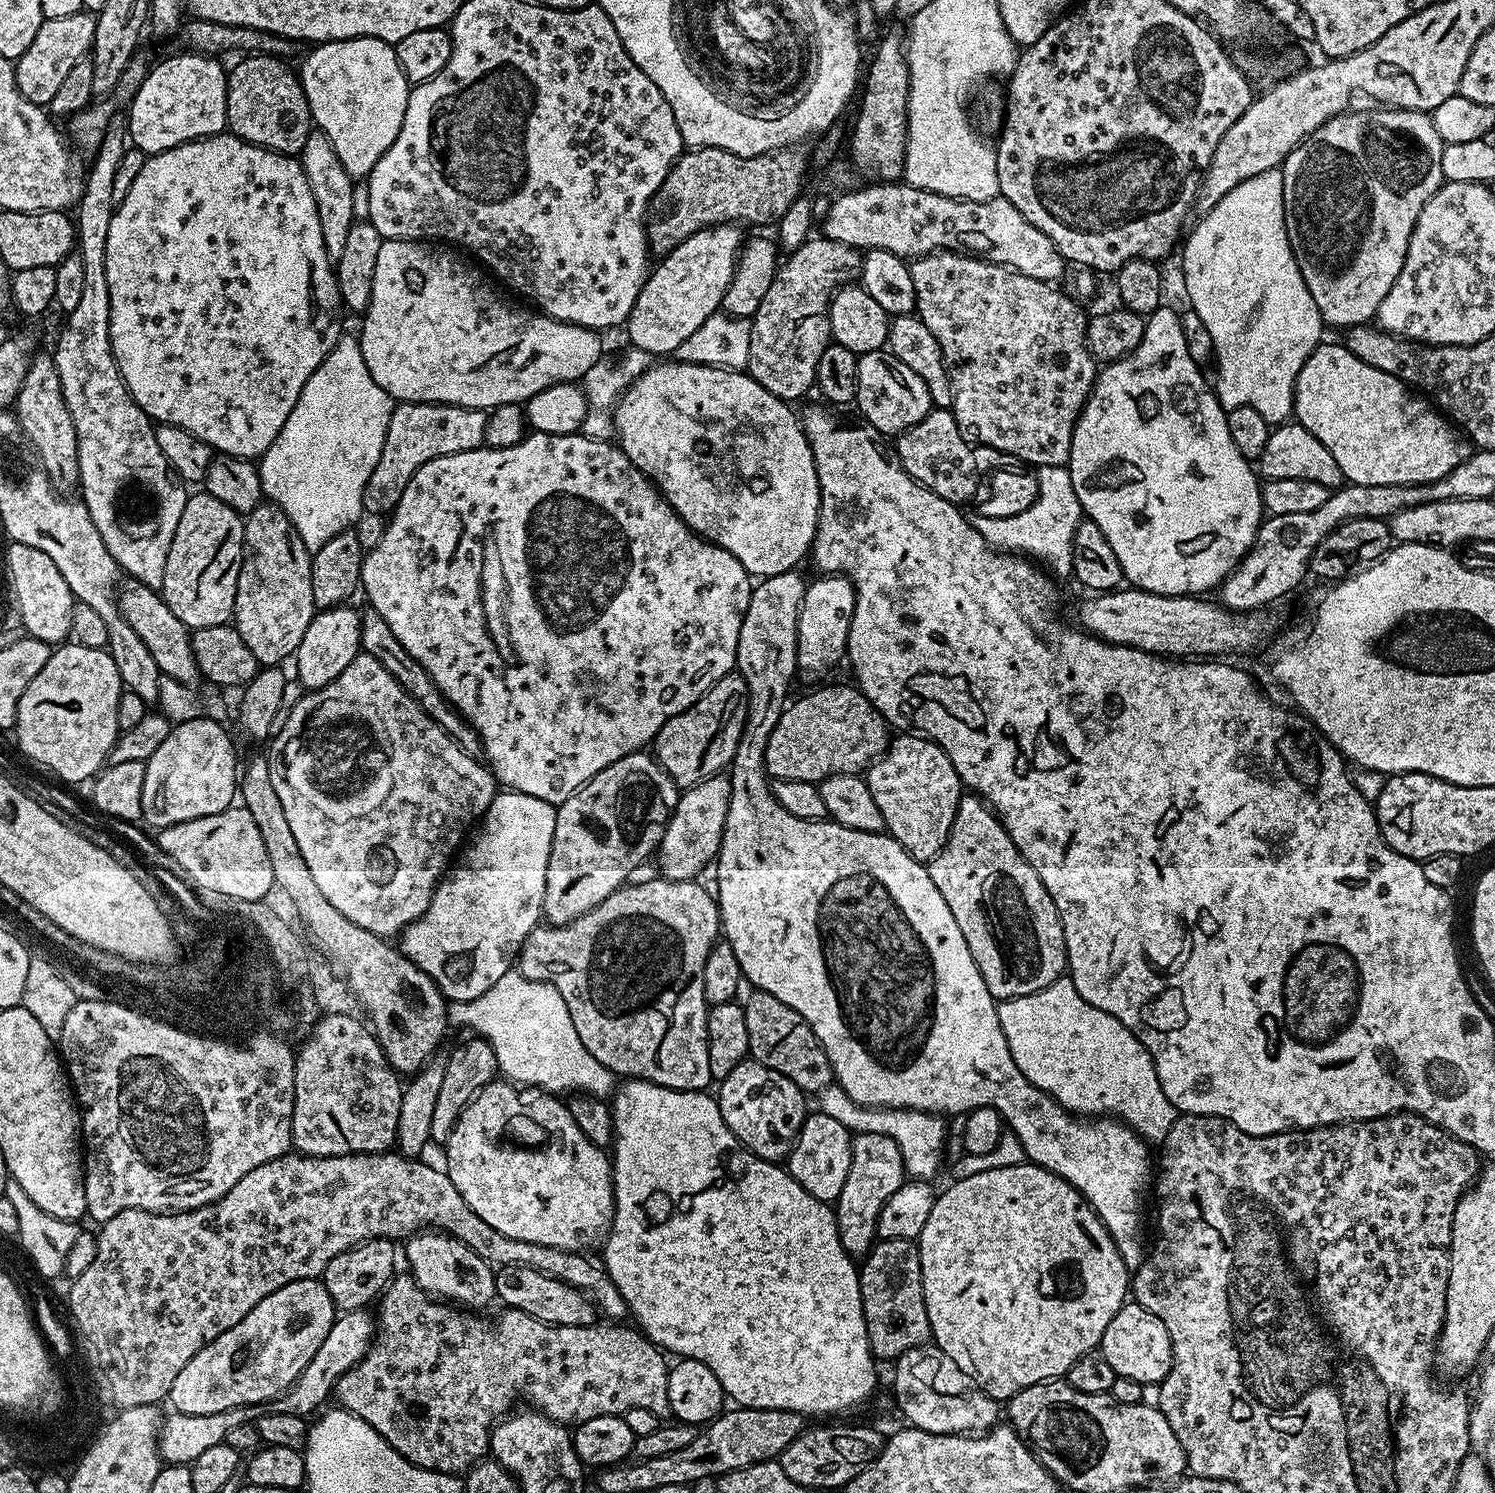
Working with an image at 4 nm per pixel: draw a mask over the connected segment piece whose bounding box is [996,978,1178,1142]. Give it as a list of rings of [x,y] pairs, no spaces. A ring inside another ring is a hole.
[[[1061,978],[1034,994],[1001,1000],[996,1005],[996,1013],[1018,1070],[1022,1070],[1031,1084],[1053,1096],[1067,1112],[1084,1118],[1115,1118],[1148,1142],[1163,1142],[1166,1134],[1170,1134],[1170,1126],[1174,1126],[1178,1113],[1158,1082],[1151,1054],[1118,1018],[1090,1006],[1078,994],[1072,979]]]

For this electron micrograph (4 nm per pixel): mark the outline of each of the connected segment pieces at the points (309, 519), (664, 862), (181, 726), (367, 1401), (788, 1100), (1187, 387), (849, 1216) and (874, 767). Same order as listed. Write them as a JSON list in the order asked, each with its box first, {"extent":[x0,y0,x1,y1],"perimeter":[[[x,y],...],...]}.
[{"extent":[259,335,393,553],"perimeter":[[[341,335],[334,350],[326,354],[322,366],[318,366],[318,370],[310,374],[306,386],[302,386],[302,394],[294,410],[290,410],[290,418],[286,418],[286,426],[282,426],[278,438],[274,438],[272,445],[259,457],[260,481],[265,497],[285,512],[310,553],[322,550],[322,546],[338,534],[355,529],[360,516],[365,515],[366,482],[370,482],[370,474],[374,474],[374,466],[378,466],[393,407],[392,396],[370,378],[359,339],[355,335]]]},{"extent":[658,775,732,880],"perimeter":[[[727,775],[711,776],[693,788],[680,792],[680,800],[674,806],[672,815],[658,845],[658,872],[666,880],[696,880],[704,867],[711,865],[720,855],[720,843],[732,797],[732,781]]]},{"extent":[140,714,238,830],"perimeter":[[[201,714],[192,720],[179,721],[172,732],[150,754],[146,762],[146,782],[142,784],[142,814],[140,820],[148,823],[152,830],[168,828],[178,822],[190,822],[194,818],[206,818],[210,814],[222,814],[233,807],[238,796],[238,764],[236,768],[236,748],[228,737],[221,721]]]},{"extent":[334,1274,670,1473],"perimeter":[[[411,1274],[400,1275],[393,1275],[379,1297],[378,1335],[372,1347],[336,1381],[334,1396],[340,1399],[339,1407],[365,1420],[414,1466],[431,1472],[467,1473],[476,1461],[485,1459],[494,1425],[519,1396],[525,1396],[535,1411],[565,1426],[577,1426],[600,1415],[623,1416],[635,1408],[661,1414],[669,1411],[670,1364],[643,1331],[620,1328],[624,1326],[583,1328],[575,1322],[548,1324],[517,1308],[504,1310],[491,1328],[476,1317],[479,1315],[429,1296]]]},{"extent":[718,1059,805,1162],"perimeter":[[[754,1059],[743,1060],[726,1078],[719,1081],[718,1103],[726,1126],[746,1148],[764,1160],[780,1162],[787,1157],[796,1142],[796,1135],[804,1125],[805,1093],[790,1078],[762,1066]]]},{"extent":[1067,306,1265,596],"perimeter":[[[1156,306],[1151,309],[1152,317],[1147,317],[1144,325],[1144,333],[1142,334],[1142,342],[1138,342],[1138,346],[1128,356],[1123,356],[1121,360],[1113,360],[1111,364],[1099,369],[1096,382],[1092,386],[1092,391],[1088,394],[1088,400],[1084,403],[1084,409],[1080,412],[1080,417],[1076,420],[1074,426],[1074,434],[1072,435],[1072,445],[1070,446],[1070,458],[1067,462],[1067,470],[1070,474],[1070,482],[1074,482],[1074,494],[1078,494],[1078,502],[1080,503],[1081,513],[1087,519],[1098,524],[1098,529],[1102,530],[1102,534],[1106,536],[1106,541],[1110,542],[1113,547],[1114,555],[1118,558],[1123,572],[1123,579],[1127,581],[1133,588],[1140,588],[1143,592],[1153,592],[1154,594],[1162,594],[1163,596],[1191,596],[1193,594],[1208,594],[1208,591],[1215,589],[1223,584],[1225,576],[1236,567],[1238,558],[1243,556],[1248,548],[1254,542],[1256,531],[1260,529],[1262,517],[1265,515],[1264,504],[1260,500],[1261,481],[1258,479],[1257,473],[1254,471],[1253,465],[1246,458],[1242,458],[1242,454],[1238,454],[1238,450],[1234,446],[1234,442],[1230,439],[1230,426],[1228,425],[1227,411],[1220,405],[1215,391],[1204,381],[1201,365],[1194,362],[1194,358],[1190,358],[1190,350],[1186,346],[1186,334],[1182,330],[1182,322],[1180,321],[1181,313],[1175,312],[1172,308],[1164,308],[1165,306]]]},{"extent":[834,1132,905,1258],"perimeter":[[[857,1132],[853,1135],[850,1174],[846,1174],[846,1186],[842,1186],[842,1194],[834,1201],[840,1241],[849,1256],[863,1258],[871,1252],[877,1239],[878,1214],[882,1214],[886,1198],[905,1183],[902,1154],[893,1140],[886,1138],[886,1134]]]},{"extent":[866,734,962,862],"perimeter":[[[900,734],[877,756],[866,769],[866,779],[871,797],[882,814],[887,835],[895,838],[912,857],[921,862],[932,860],[950,834],[954,814],[962,795],[960,775],[954,770],[947,752],[923,734]]]}]

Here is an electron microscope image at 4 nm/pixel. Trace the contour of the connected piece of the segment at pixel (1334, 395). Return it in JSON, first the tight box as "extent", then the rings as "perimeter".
{"extent":[1292,343,1474,486],"perimeter":[[[1321,343],[1320,347],[1314,349],[1306,358],[1306,362],[1302,366],[1302,370],[1296,379],[1296,389],[1294,390],[1294,398],[1292,399],[1292,411],[1294,413],[1295,423],[1301,424],[1306,430],[1310,430],[1310,434],[1314,434],[1314,438],[1318,438],[1318,442],[1322,442],[1322,446],[1326,446],[1326,450],[1330,450],[1330,454],[1334,458],[1334,462],[1338,462],[1338,470],[1342,470],[1345,481],[1358,486],[1410,486],[1411,484],[1433,484],[1442,478],[1446,478],[1446,474],[1450,474],[1450,470],[1454,470],[1458,465],[1468,461],[1468,457],[1472,455],[1474,448],[1471,443],[1462,435],[1459,427],[1453,426],[1427,399],[1421,398],[1409,385],[1404,381],[1394,378],[1390,374],[1386,374],[1382,370],[1378,370],[1374,366],[1370,366],[1366,362],[1362,362],[1362,358],[1358,358],[1343,343],[1328,344]]]}

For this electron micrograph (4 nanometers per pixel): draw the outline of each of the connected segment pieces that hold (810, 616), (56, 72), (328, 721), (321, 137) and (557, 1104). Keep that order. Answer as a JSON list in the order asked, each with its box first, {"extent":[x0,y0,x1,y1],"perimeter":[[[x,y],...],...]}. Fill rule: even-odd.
[{"extent":[796,574,856,672],"perimeter":[[[824,574],[807,585],[800,616],[796,619],[796,663],[799,671],[828,672],[839,660],[845,659],[848,650],[848,635],[854,618],[856,591],[852,581],[843,574]]]},{"extent":[15,10,96,106],"perimeter":[[[87,10],[70,14],[70,18],[44,20],[34,42],[30,42],[26,54],[15,61],[18,90],[30,102],[46,106],[58,94],[66,74],[70,74],[74,64],[85,59],[92,51],[96,37],[96,17]]]},{"extent":[266,654,498,938],"perimeter":[[[363,654],[356,656],[354,662],[350,662],[350,666],[346,666],[346,670],[342,670],[342,674],[338,674],[338,678],[334,678],[334,682],[330,682],[325,688],[305,691],[291,710],[286,726],[271,737],[268,746],[266,755],[270,766],[270,783],[278,794],[278,802],[282,802],[282,811],[298,842],[298,850],[302,850],[302,858],[306,858],[306,866],[310,866],[314,883],[322,889],[322,894],[326,894],[326,902],[330,902],[330,906],[334,906],[338,914],[346,914],[346,918],[362,926],[362,930],[370,930],[375,936],[385,938],[399,937],[409,924],[423,914],[426,906],[430,906],[440,877],[453,863],[470,829],[484,815],[498,791],[498,781],[491,768],[458,747],[448,737],[446,730],[442,730],[438,722],[431,720],[426,710],[422,710],[422,706],[418,706],[418,702],[414,702],[414,698],[410,698],[410,694],[406,694],[406,690],[402,690],[398,682],[394,682],[394,674],[390,674],[390,670],[386,670],[386,666],[378,662],[378,658]]]},{"extent":[298,130,358,262],"perimeter":[[[313,130],[306,138],[306,146],[302,146],[298,159],[304,167],[314,202],[318,206],[318,222],[322,226],[322,242],[326,246],[326,254],[329,260],[335,262],[342,258],[346,234],[350,234],[350,226],[358,216],[355,212],[356,196],[352,193],[353,177],[346,174],[338,154],[334,154],[330,138],[326,138],[326,134],[319,130]]]},{"extent":[446,1078,616,1253],"perimeter":[[[504,1078],[494,1079],[462,1110],[446,1148],[450,1182],[458,1186],[458,1194],[466,1198],[470,1210],[474,1210],[482,1222],[506,1234],[506,1238],[583,1253],[588,1250],[584,1248],[596,1239],[599,1241],[611,1229],[616,1199],[612,1193],[609,1153],[594,1146],[594,1142],[578,1130],[578,1122],[574,1122],[567,1103],[559,1095],[543,1088],[517,1087]]]}]

